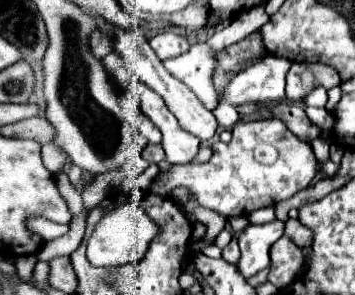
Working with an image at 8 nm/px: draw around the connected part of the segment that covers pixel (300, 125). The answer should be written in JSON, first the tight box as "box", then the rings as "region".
{"box":[268,101,322,143],"region":[[[282,101],[280,105],[274,105],[268,109],[272,113],[272,117],[280,119],[298,139],[310,143],[312,139],[316,139],[322,131],[310,123],[310,119],[304,113],[304,107],[300,103],[288,103]]]}

